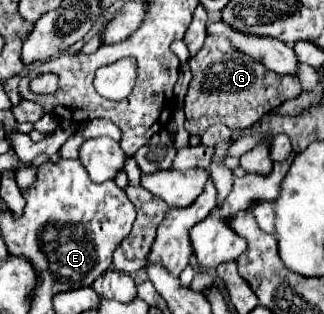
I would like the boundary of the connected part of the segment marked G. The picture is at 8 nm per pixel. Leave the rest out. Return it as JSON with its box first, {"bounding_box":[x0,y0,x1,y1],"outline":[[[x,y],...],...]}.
{"bounding_box":[186,35,302,135],"outline":[[[208,35],[204,47],[190,59],[192,81],[186,93],[186,129],[190,135],[202,135],[212,123],[224,123],[230,129],[254,125],[262,115],[274,111],[288,99],[302,93],[296,75],[278,75],[268,71],[256,59],[240,53],[228,39]]]}

